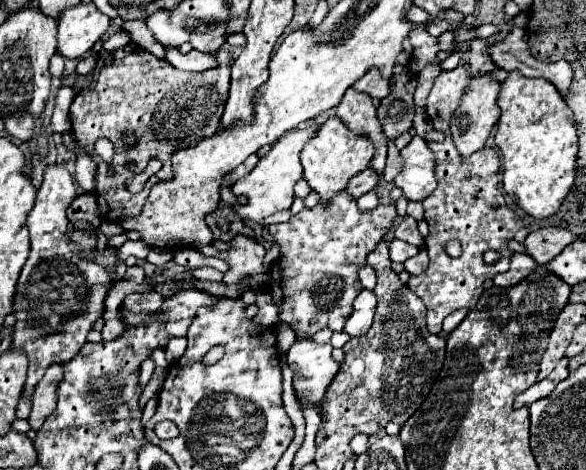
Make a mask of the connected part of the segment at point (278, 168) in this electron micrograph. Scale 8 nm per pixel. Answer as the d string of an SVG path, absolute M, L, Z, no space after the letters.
M309 123L309 127L305 127L305 129L289 131L287 135L283 135L279 141L273 143L273 149L265 157L259 159L257 167L231 187L235 197L239 197L237 203L233 205L233 209L241 217L241 221L261 223L261 219L265 219L265 217L269 217L269 215L273 215L281 209L291 207L291 203L293 203L293 185L303 177L299 153L303 149L303 145L307 143L307 139L313 137L317 127L319 127L317 123Z

